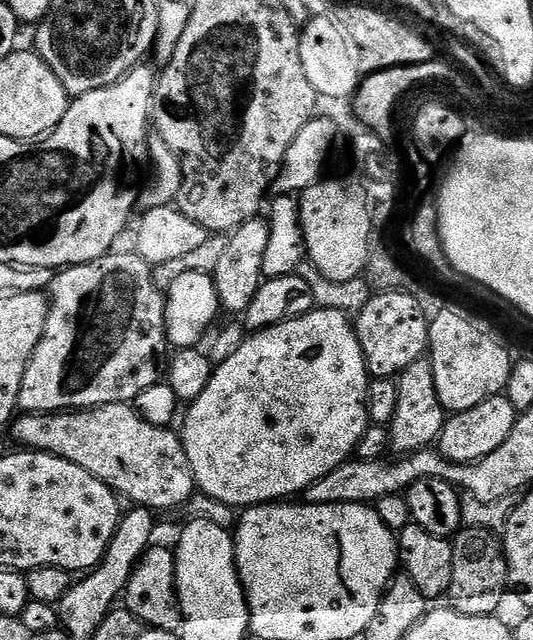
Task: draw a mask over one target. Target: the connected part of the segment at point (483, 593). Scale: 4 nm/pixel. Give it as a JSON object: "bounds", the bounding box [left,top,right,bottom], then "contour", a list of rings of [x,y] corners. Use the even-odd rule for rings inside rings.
{"bounds":[445,528,508,616],"contour":[[[468,528],[460,529],[451,542],[453,548],[453,580],[449,584],[445,598],[450,609],[456,610],[465,616],[485,616],[494,615],[495,610],[503,602],[503,589],[508,589],[507,580],[507,557],[503,555],[503,548],[498,537],[490,534],[487,528]]]}

